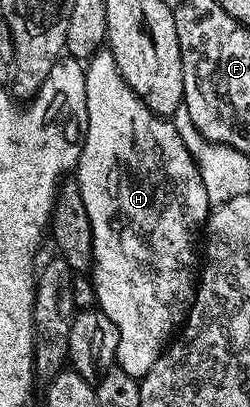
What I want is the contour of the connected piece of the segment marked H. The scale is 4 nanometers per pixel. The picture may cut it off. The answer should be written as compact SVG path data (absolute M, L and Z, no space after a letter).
M110 51L95 52L85 61L84 71L88 122L82 137L82 153L76 165L76 179L80 198L84 198L84 210L88 210L88 222L92 222L95 298L97 307L118 331L117 367L122 368L124 374L141 378L162 357L194 302L200 279L200 233L212 205L208 202L192 154L188 154L184 142L180 142L173 119L158 116L144 106L128 82L124 82L116 58L112 58Z

